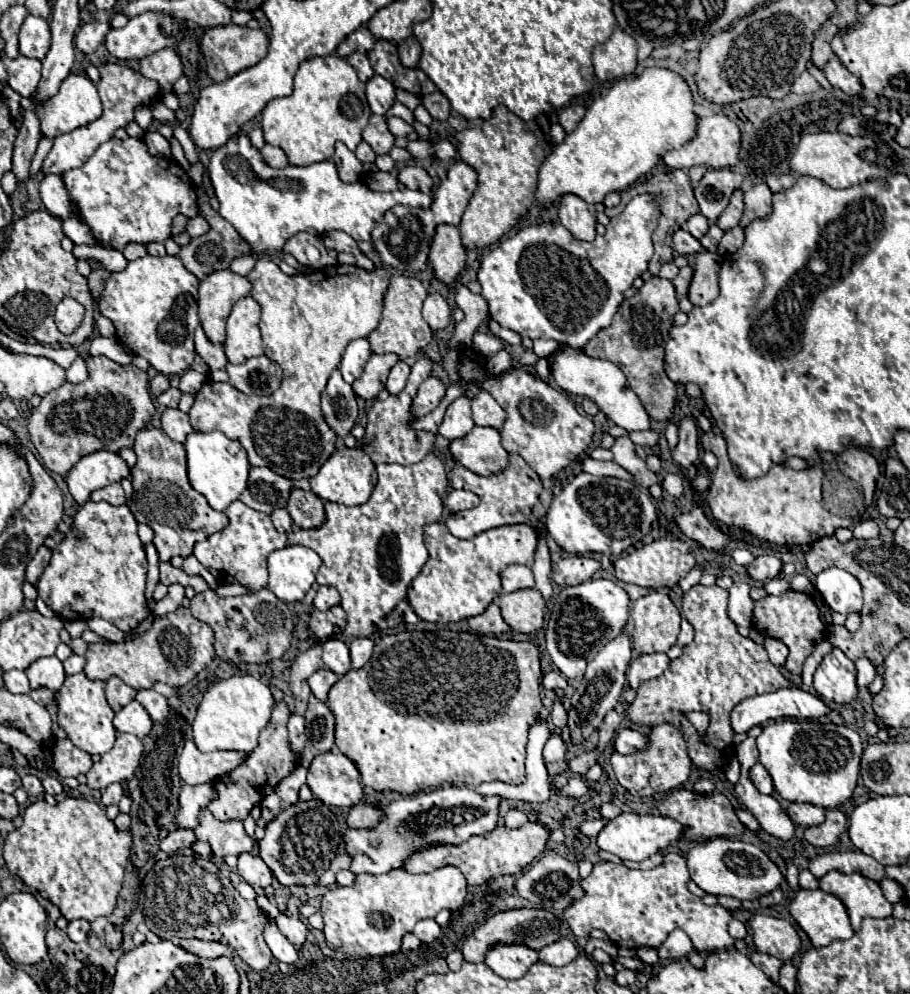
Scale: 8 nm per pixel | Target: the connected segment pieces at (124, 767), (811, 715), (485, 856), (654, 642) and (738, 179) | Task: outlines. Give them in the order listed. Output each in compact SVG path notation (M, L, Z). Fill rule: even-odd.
M119 733L115 747L101 757L99 763L93 763L87 773L87 787L103 791L111 783L123 783L135 777L139 759L143 753L143 743L139 737L129 733Z
M783 689L775 693L755 695L745 699L731 713L731 725L735 733L745 733L753 725L767 723L769 719L819 719L833 709L817 695L803 689Z
M525 823L519 829L499 825L491 833L471 837L467 843L461 843L459 847L433 847L431 851L421 851L419 855L413 855L403 865L403 869L411 873L429 873L445 865L455 865L463 871L469 885L481 885L499 875L519 875L535 857L539 857L545 851L547 839L549 831L539 823Z
M651 591L631 609L633 649L637 655L665 653L677 643L681 615L667 593Z
M709 169L703 179L695 185L695 199L701 213L715 223L729 203L729 197L743 183L743 175L731 169Z

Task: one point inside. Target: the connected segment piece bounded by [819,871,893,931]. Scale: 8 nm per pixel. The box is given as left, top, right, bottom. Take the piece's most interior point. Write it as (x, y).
(863, 898)

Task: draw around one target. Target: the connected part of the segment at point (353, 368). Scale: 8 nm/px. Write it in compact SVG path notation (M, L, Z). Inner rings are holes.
M355 339L355 341L351 341L347 345L347 349L345 349L343 361L339 365L339 371L341 371L343 379L347 383L353 383L361 375L361 371L363 371L363 367L365 367L365 363L367 363L369 357L371 357L371 351L369 351L367 339Z

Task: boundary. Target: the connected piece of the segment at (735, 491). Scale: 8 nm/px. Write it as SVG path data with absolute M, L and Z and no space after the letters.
M709 431L701 439L703 449L709 449L717 455L719 465L713 473L713 483L707 493L707 503L713 517L729 527L741 527L753 533L759 539L777 545L805 545L813 543L825 535L833 535L837 527L853 527L857 519L853 517L837 517L829 513L821 503L821 477L823 471L819 465L795 471L789 465L773 465L763 477L757 479L741 479L735 475L729 455L727 441L723 433Z

